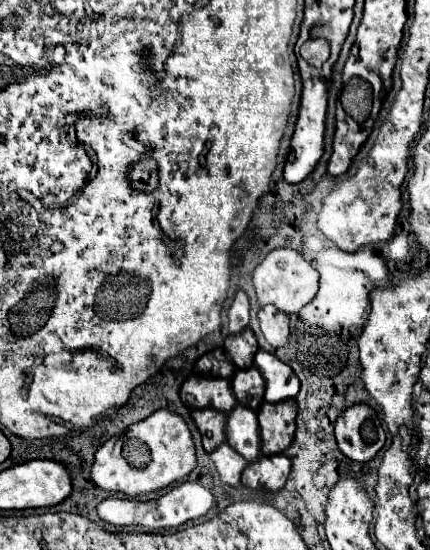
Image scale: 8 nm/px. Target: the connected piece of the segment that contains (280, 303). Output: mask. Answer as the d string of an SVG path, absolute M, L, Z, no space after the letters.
M275 248L271 250L265 260L255 268L253 272L253 288L257 294L257 302L263 304L273 304L277 310L285 314L299 312L311 298L315 296L317 290L317 270L303 260L303 256L291 248Z

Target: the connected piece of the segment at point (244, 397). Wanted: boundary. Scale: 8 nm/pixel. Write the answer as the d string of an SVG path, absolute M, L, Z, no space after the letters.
M255 366L247 370L237 370L231 378L231 388L239 404L257 410L263 402L263 376Z

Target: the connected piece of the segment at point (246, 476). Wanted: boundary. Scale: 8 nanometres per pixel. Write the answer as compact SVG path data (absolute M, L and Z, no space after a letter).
M285 454L259 456L255 462L247 464L241 474L243 486L259 490L281 490L291 472L291 460Z

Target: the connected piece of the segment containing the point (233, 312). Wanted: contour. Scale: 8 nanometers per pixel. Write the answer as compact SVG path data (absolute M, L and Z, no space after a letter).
M243 290L235 292L235 300L229 308L229 332L239 332L249 324L249 300Z

